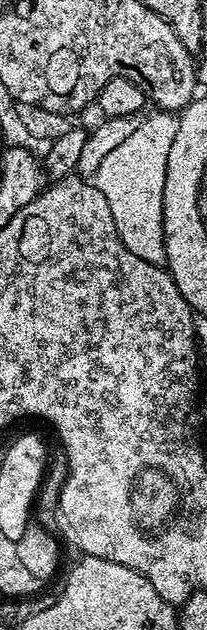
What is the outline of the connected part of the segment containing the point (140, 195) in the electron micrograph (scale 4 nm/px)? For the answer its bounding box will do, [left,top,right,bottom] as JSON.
[95,112,179,266]

